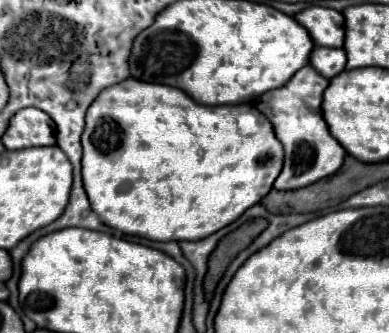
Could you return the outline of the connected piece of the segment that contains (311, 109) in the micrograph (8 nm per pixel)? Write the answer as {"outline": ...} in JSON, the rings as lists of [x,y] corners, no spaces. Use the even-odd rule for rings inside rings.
{"outline":[[[312,66],[300,68],[282,88],[262,94],[254,106],[260,110],[272,124],[276,138],[284,146],[284,168],[274,182],[276,190],[294,190],[316,180],[334,174],[346,156],[346,150],[332,138],[322,118],[322,92],[328,86],[328,78],[320,76]]]}

